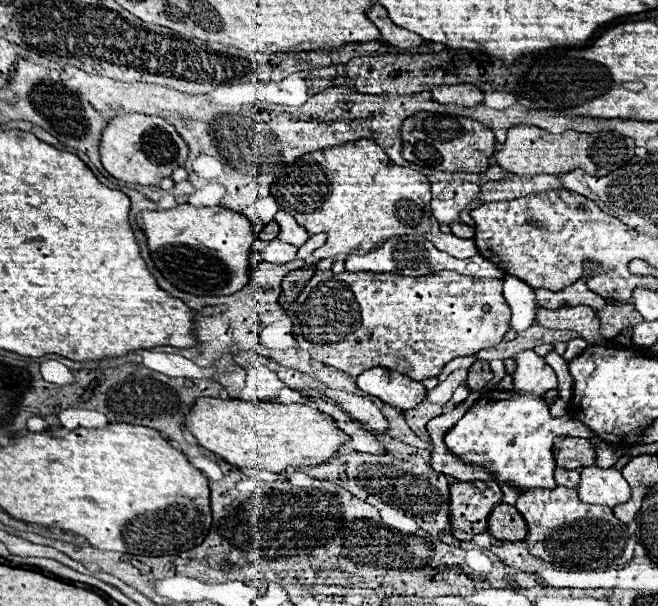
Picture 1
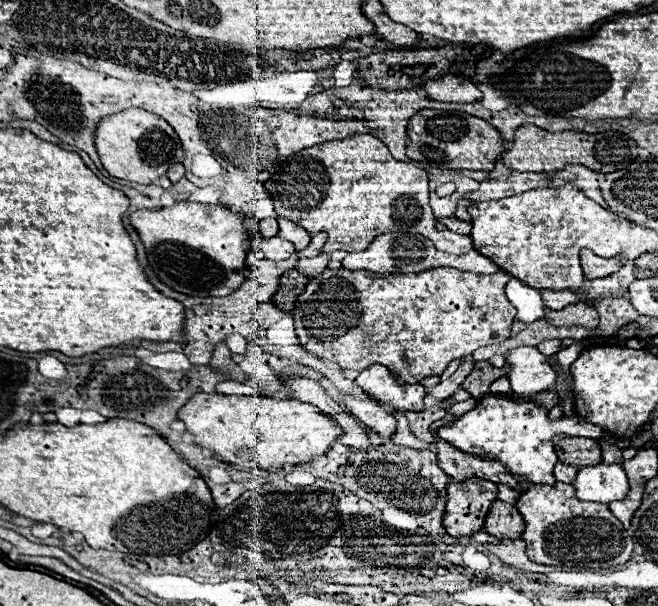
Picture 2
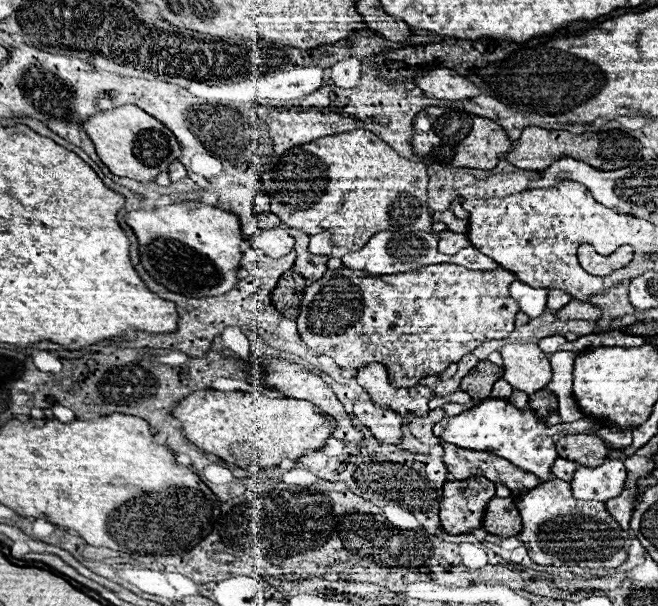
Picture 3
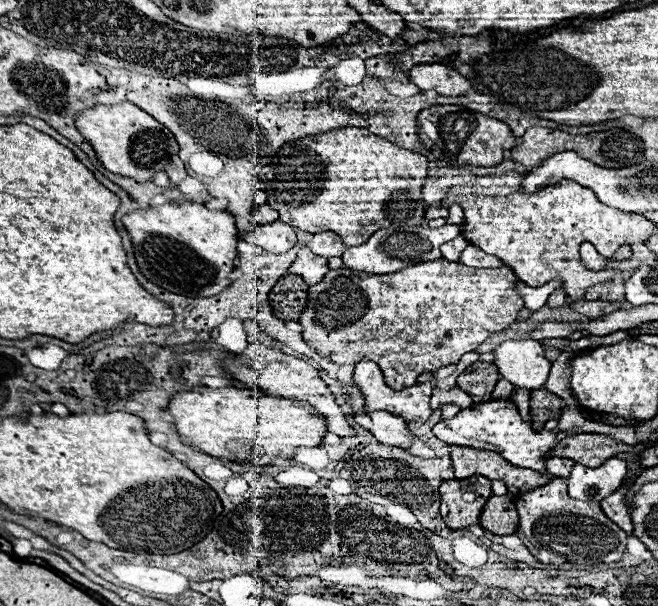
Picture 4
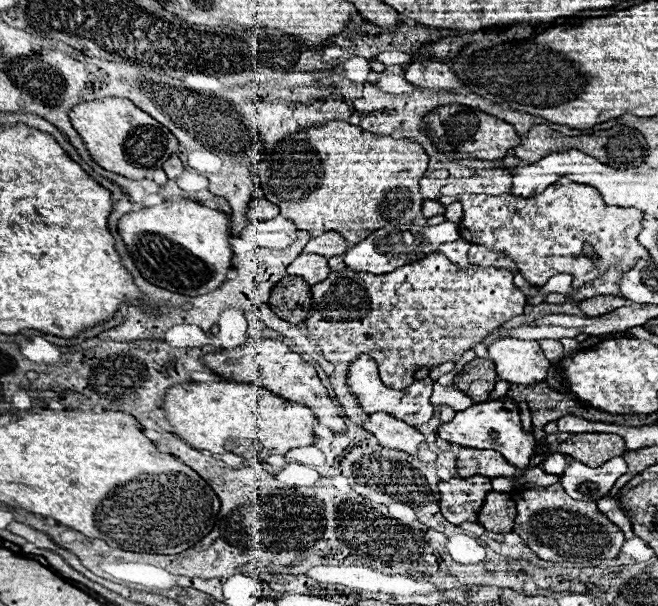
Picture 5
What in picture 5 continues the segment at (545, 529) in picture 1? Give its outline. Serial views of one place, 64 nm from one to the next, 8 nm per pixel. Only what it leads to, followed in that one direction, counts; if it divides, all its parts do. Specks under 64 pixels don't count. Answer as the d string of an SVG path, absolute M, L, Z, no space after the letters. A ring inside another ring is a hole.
M560 482L552 486L534 486L528 490L516 490L514 494L518 518L514 524L514 532L520 534L524 544L542 560L562 564L566 560L572 562L588 562L588 560L612 560L620 554L624 544L622 530L612 524L598 508L596 502L572 500Z

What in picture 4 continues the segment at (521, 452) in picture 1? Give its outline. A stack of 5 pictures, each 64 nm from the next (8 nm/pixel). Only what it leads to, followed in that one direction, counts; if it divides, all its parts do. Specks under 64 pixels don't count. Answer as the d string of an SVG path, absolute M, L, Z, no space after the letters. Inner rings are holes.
M490 400L490 402L476 404L472 408L464 408L450 420L438 422L432 428L432 432L436 438L440 438L446 444L492 450L492 452L498 452L504 460L508 460L514 466L530 468L540 474L546 474L546 462L552 458L552 450L554 450L554 436L560 430L554 428L554 430L534 432L532 422L522 420L512 400Z

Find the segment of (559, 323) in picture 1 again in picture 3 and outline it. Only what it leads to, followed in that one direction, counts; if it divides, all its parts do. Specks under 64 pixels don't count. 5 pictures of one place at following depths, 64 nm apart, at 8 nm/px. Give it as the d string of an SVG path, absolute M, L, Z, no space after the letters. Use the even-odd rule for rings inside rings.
M572 300L570 304L566 304L564 308L560 308L556 312L558 320L588 320L588 322L596 322L600 318L598 308L594 308L588 302L580 302L580 300Z

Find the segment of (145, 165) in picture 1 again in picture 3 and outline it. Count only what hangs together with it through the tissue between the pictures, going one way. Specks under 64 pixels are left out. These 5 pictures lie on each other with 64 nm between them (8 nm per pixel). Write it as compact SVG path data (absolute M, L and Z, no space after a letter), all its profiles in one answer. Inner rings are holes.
M122 106L110 112L100 112L92 116L88 124L84 124L86 134L96 146L96 154L104 162L104 166L120 176L132 178L136 182L154 182L160 172L166 172L168 166L182 156L182 148L176 136L154 116L146 114L138 106Z

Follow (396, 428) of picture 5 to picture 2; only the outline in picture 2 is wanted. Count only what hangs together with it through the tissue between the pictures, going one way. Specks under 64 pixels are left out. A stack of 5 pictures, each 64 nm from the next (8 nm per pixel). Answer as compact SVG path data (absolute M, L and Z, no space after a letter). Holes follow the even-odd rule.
M342 396L342 404L348 408L348 412L358 418L364 426L368 426L372 432L376 432L382 438L392 438L396 430L396 420L382 410L382 406L370 398L356 400L354 396Z

